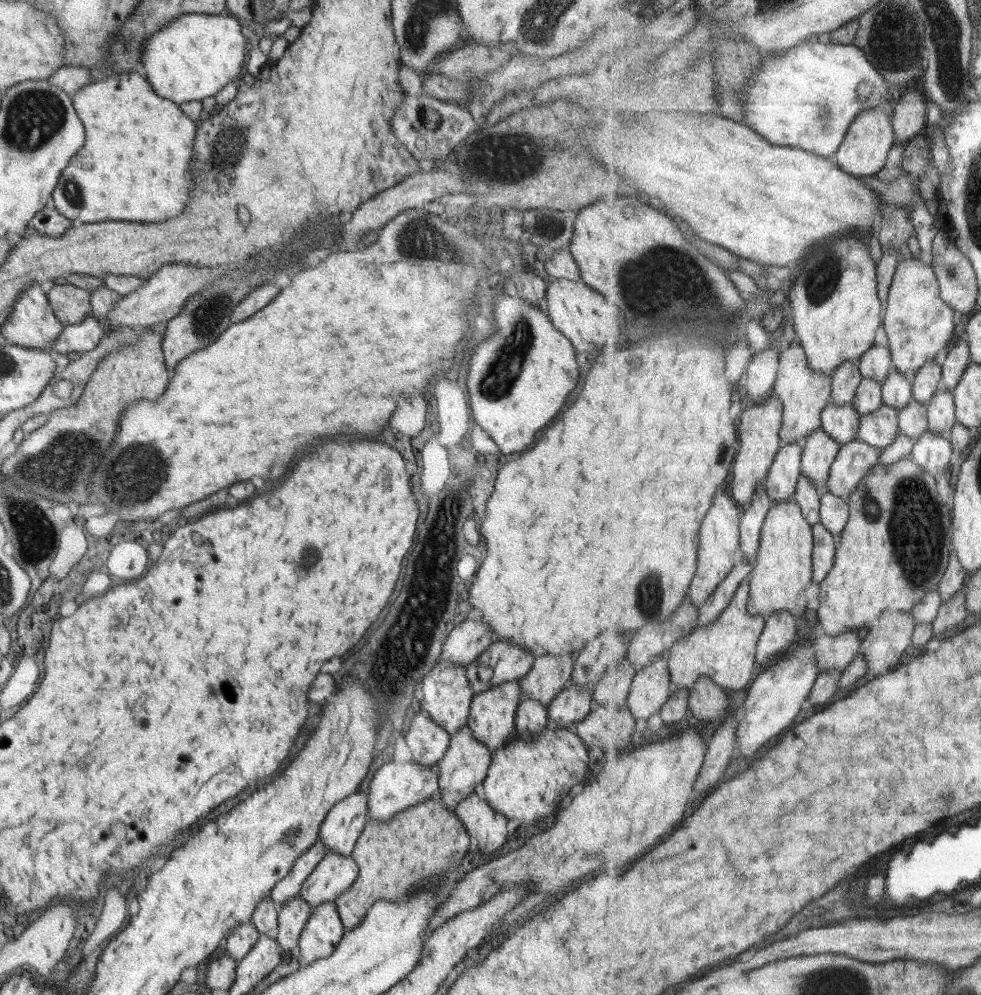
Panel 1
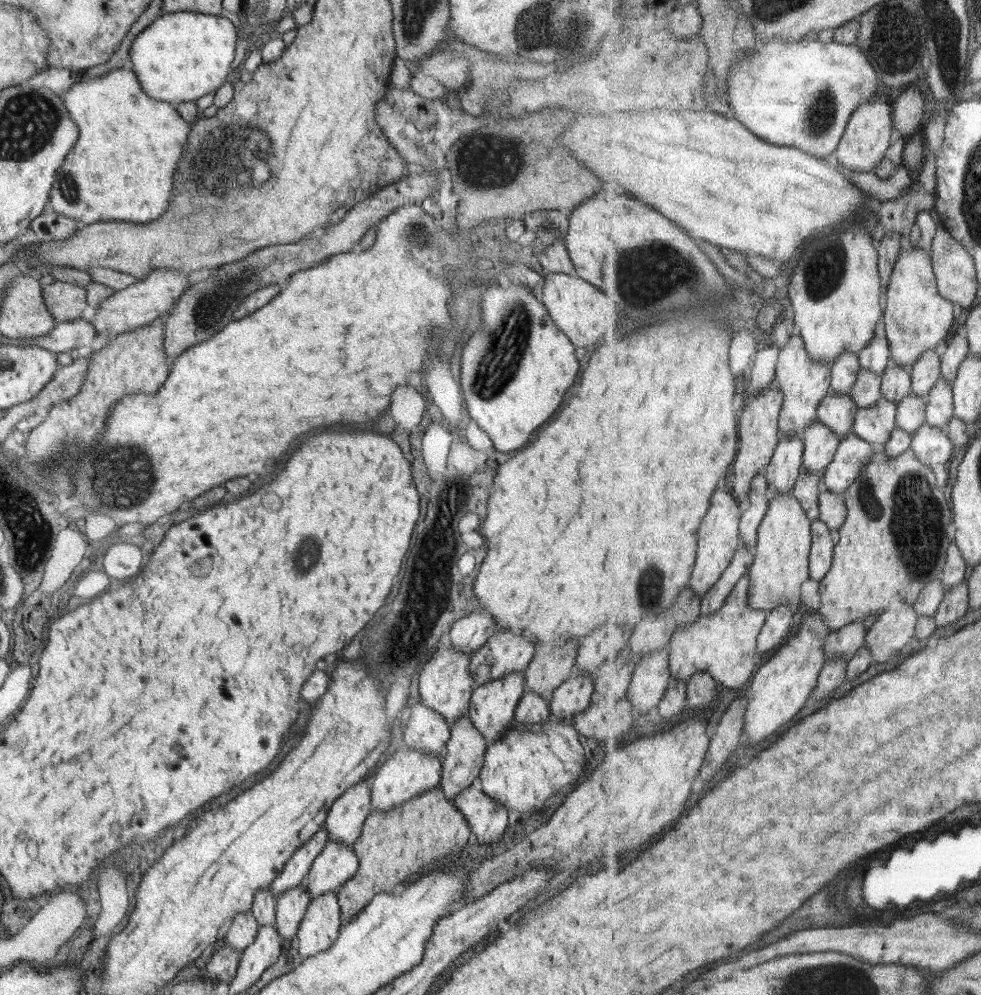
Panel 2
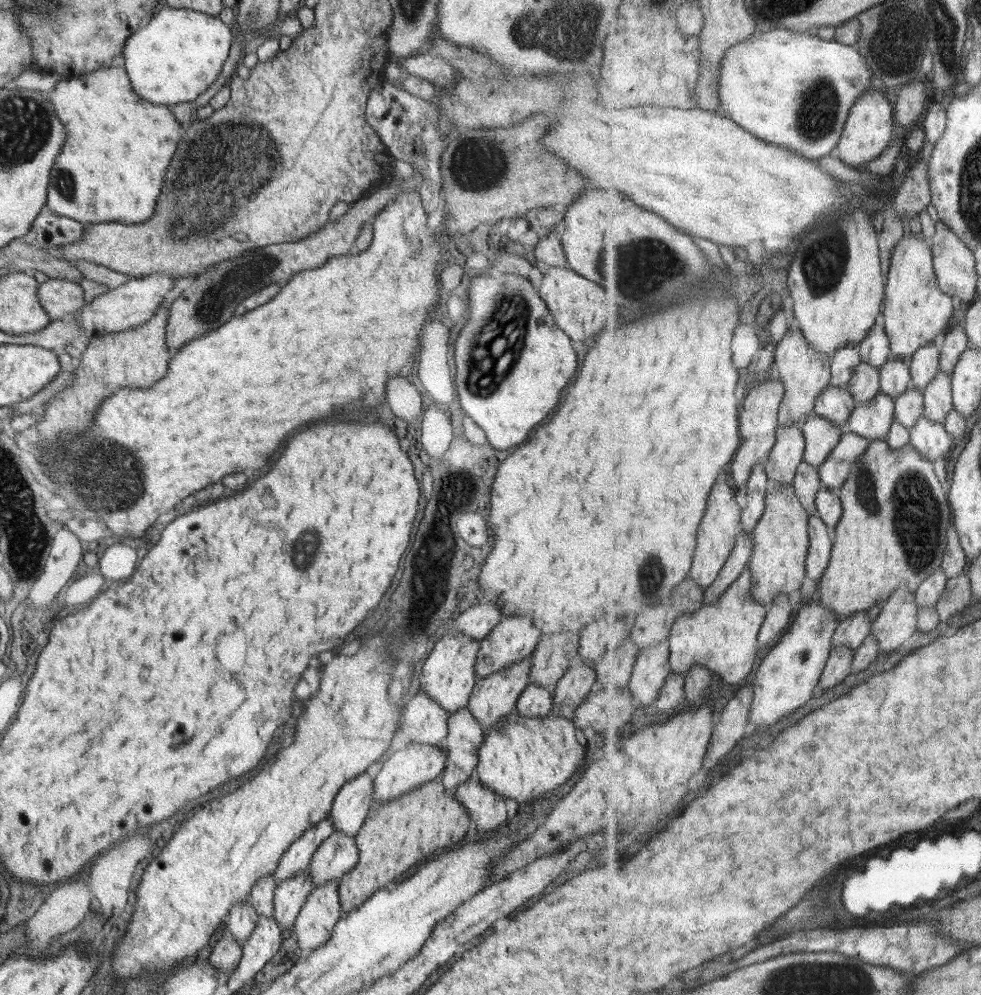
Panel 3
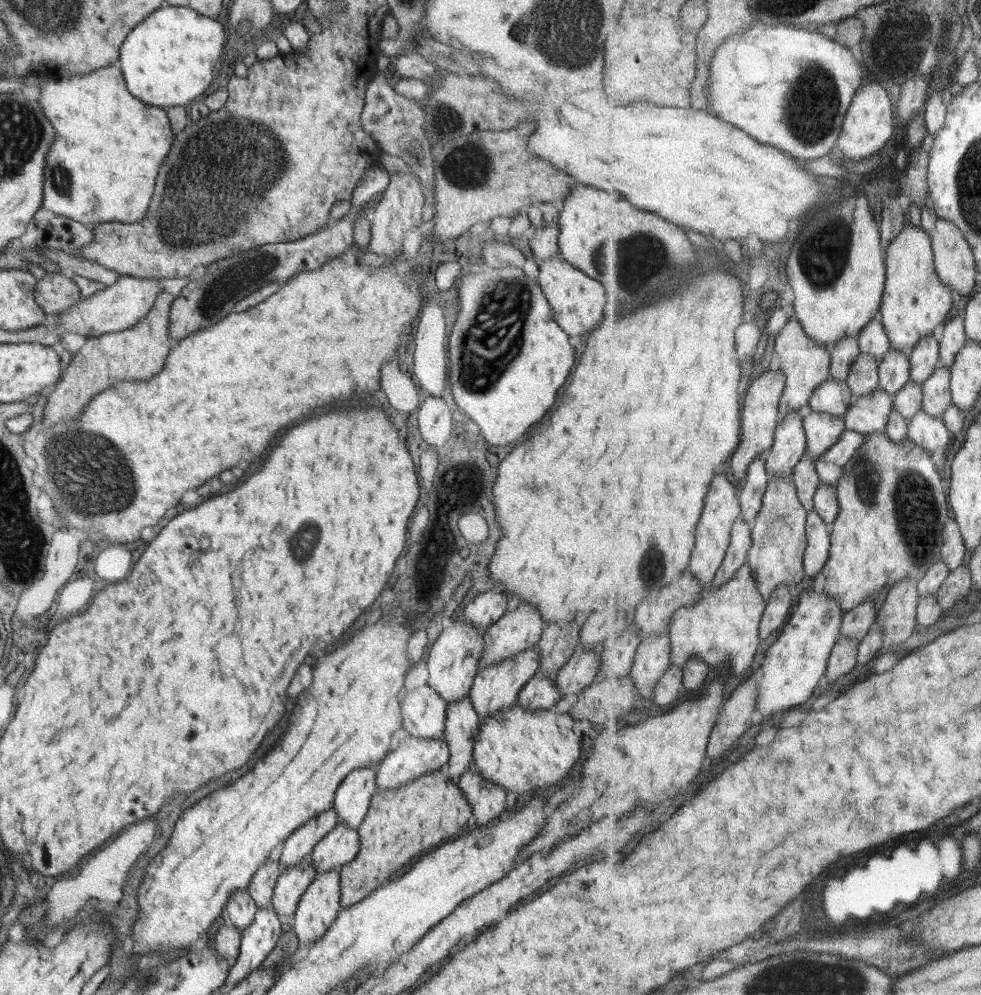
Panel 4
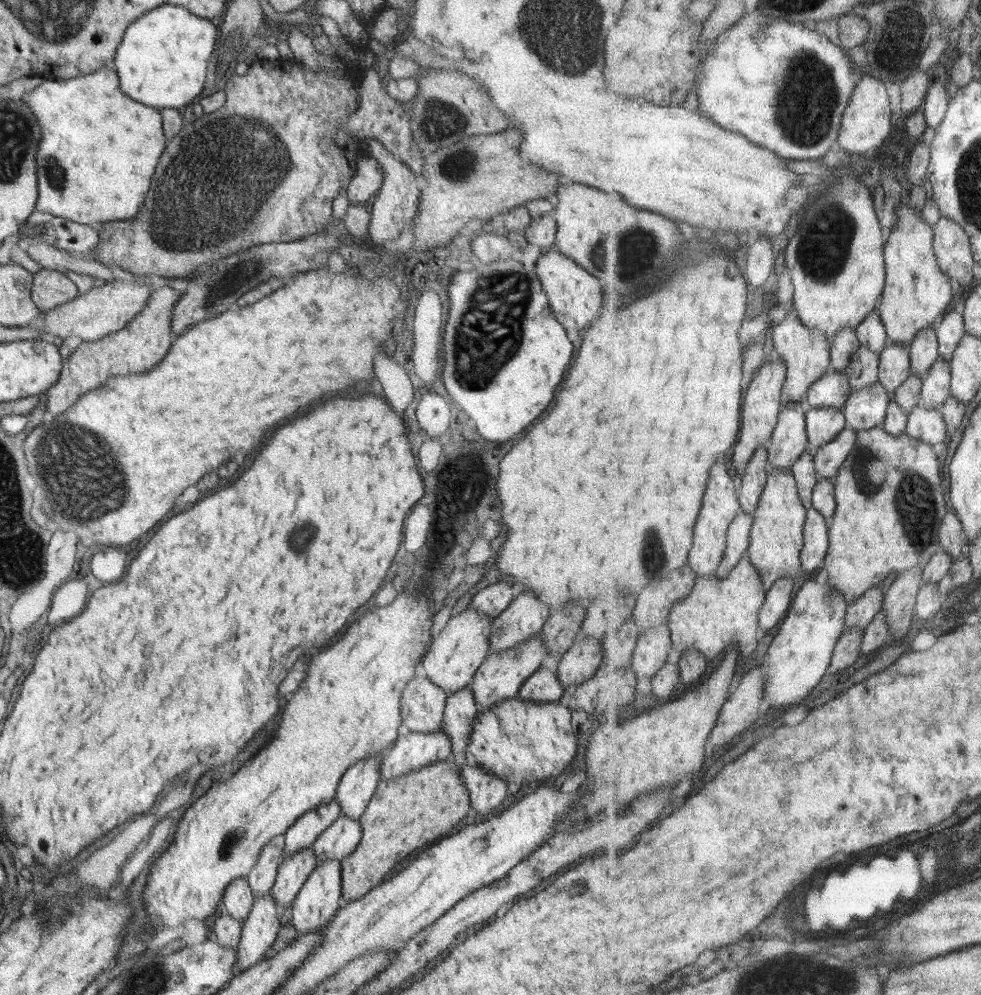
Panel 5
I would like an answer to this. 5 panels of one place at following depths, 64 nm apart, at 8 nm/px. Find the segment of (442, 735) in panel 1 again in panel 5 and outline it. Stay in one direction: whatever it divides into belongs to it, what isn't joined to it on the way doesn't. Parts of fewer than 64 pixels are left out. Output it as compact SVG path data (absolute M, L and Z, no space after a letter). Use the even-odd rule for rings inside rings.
M428 677L410 679L401 694L400 714L410 732L431 734L443 726L447 694Z

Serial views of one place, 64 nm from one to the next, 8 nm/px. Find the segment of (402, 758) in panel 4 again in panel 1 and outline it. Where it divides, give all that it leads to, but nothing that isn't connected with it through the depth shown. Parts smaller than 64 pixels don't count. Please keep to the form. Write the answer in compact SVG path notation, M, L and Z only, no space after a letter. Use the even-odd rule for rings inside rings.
M414 758L407 762L390 761L384 763L375 772L370 782L370 793L368 794L368 819L388 821L394 818L396 813L424 801L439 793L438 768L435 766L420 765Z

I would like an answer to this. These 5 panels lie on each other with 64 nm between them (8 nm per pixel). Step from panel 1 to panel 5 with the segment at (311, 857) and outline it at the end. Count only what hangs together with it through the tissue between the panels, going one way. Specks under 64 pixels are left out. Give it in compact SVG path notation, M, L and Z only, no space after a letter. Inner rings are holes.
M334 798L328 803L318 805L316 809L298 817L294 825L286 831L284 840L284 855L292 855L300 849L312 846L322 831L328 829L341 814L338 799Z

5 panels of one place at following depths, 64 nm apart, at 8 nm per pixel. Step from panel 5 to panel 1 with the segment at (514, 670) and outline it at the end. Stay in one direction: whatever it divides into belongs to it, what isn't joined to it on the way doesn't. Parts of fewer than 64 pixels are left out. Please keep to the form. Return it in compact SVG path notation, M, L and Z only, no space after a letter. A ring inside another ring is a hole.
M518 679L494 685L486 691L480 691L480 694L474 693L467 725L472 729L476 740L484 743L490 752L504 747L514 738L516 711L522 699L521 696L522 689Z

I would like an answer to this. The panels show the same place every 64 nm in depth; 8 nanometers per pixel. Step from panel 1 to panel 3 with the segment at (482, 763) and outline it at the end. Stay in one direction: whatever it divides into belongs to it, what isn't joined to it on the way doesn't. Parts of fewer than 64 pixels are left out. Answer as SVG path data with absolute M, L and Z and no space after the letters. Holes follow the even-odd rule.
M468 707L449 714L448 731L444 748L447 751L446 764L440 774L442 785L448 794L455 795L456 789L466 779L471 778L472 770L478 766L478 749L484 743L484 731Z

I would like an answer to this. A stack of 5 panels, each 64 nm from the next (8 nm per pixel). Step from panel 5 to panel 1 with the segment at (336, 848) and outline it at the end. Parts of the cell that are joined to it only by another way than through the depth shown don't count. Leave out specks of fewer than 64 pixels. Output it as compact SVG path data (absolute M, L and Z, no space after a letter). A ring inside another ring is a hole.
M327 850L324 858L304 881L300 896L310 903L311 908L326 901L335 901L356 882L358 873L358 865L351 855Z

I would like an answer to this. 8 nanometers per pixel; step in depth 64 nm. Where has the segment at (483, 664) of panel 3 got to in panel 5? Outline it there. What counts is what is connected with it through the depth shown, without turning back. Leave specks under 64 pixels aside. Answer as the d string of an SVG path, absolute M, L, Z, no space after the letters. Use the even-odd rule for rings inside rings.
M522 591L516 600L494 618L490 626L490 651L503 651L519 646L541 632L547 617L551 614L548 603L533 592Z

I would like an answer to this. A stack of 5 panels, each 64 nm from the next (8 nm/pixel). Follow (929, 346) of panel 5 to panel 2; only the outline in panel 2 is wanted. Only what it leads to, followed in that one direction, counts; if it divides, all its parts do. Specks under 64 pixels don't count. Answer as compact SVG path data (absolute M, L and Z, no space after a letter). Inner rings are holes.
M934 349L924 353L924 357L920 357L920 363L910 366L915 394L930 396L932 389L945 378L942 360Z

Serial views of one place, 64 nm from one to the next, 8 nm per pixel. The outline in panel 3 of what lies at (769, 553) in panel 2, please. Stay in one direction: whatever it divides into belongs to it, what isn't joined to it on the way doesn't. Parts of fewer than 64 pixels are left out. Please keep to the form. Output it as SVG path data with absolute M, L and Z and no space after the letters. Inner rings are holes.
M777 484L777 488L768 495L768 504L767 513L764 514L763 521L756 528L754 539L757 545L755 546L756 551L754 551L751 569L755 580L755 596L760 603L770 607L772 604L776 604L776 600L779 600L781 594L800 590L806 584L806 578L809 577L808 559L813 542L811 515L794 485Z

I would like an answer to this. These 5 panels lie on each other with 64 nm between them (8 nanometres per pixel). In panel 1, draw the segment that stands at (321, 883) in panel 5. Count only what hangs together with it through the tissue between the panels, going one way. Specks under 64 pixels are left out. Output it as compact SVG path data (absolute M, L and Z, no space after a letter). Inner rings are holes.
M326 901L312 908L297 943L299 966L327 958L336 949L345 930L335 901Z

